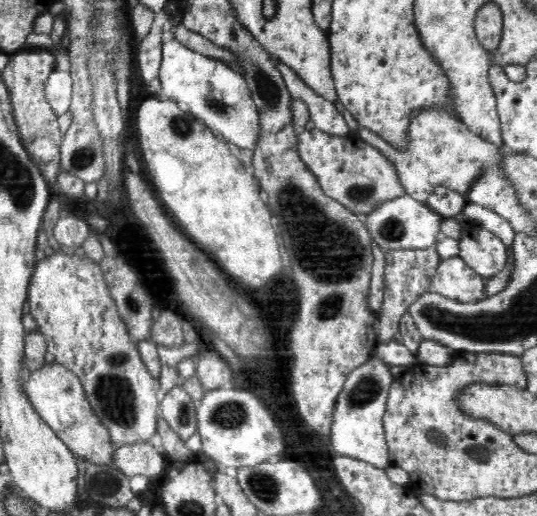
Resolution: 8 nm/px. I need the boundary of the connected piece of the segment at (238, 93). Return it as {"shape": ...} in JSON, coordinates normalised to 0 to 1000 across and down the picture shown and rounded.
{"shape":[[[330,76],[304,81],[302,93],[304,116],[294,143],[298,186],[331,198],[425,275],[449,289],[473,289],[486,254],[484,227],[449,141],[412,116],[363,103]]]}

